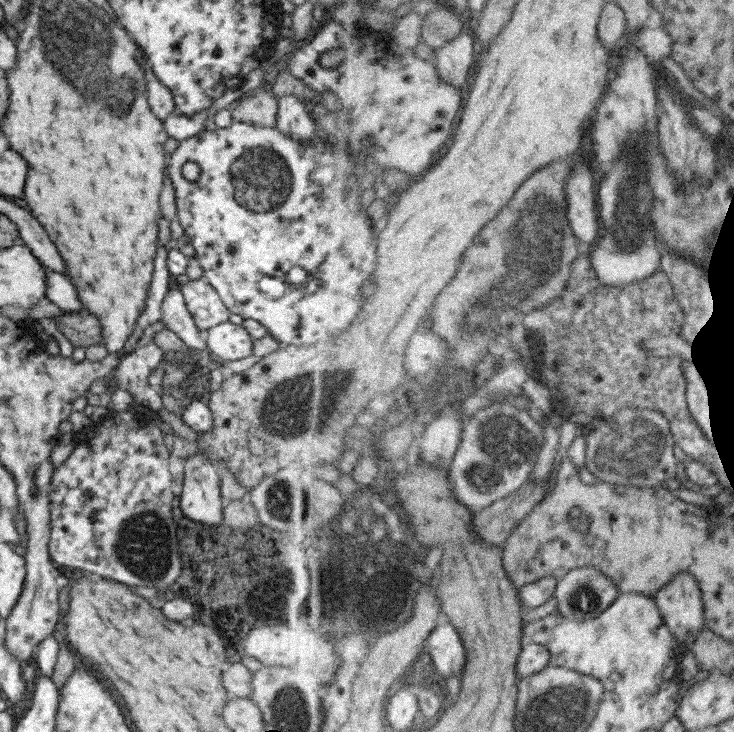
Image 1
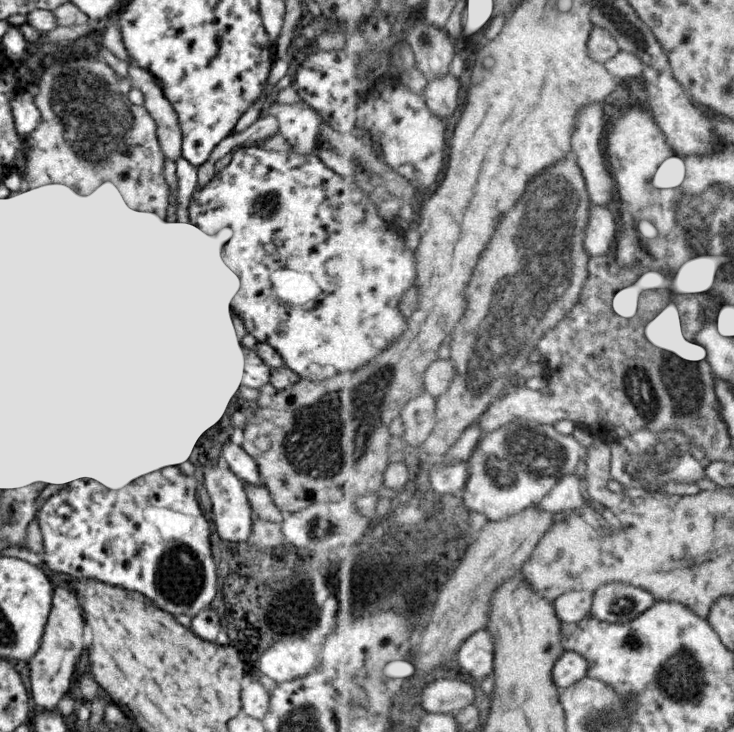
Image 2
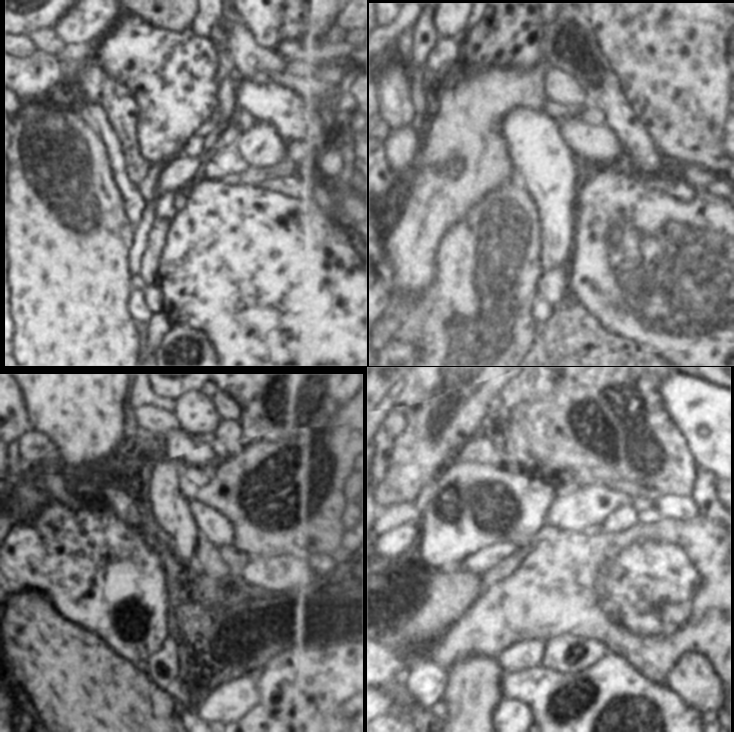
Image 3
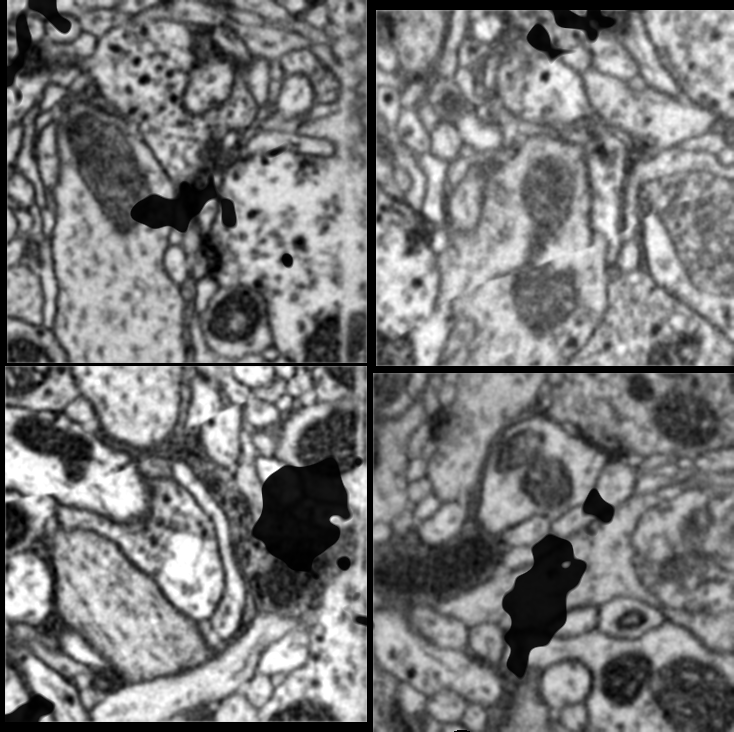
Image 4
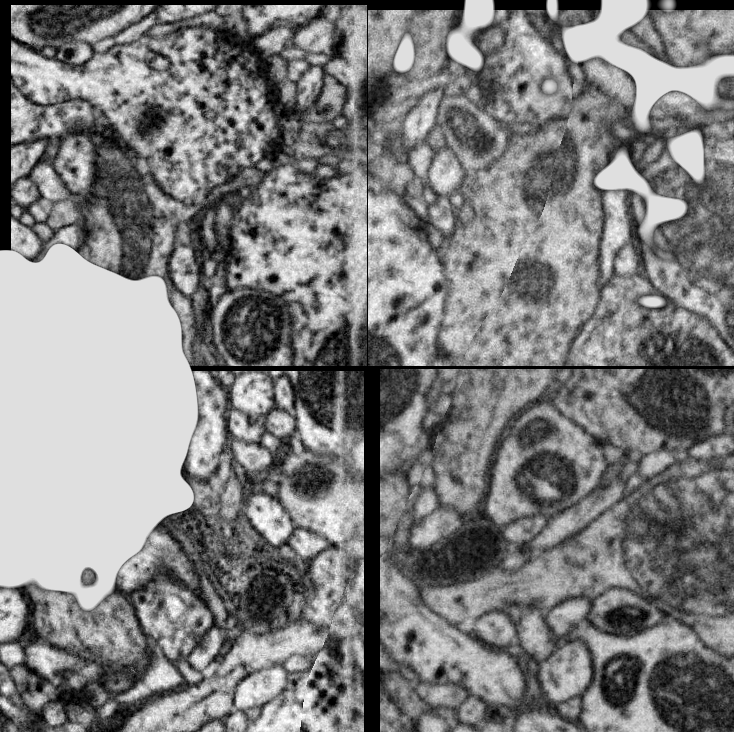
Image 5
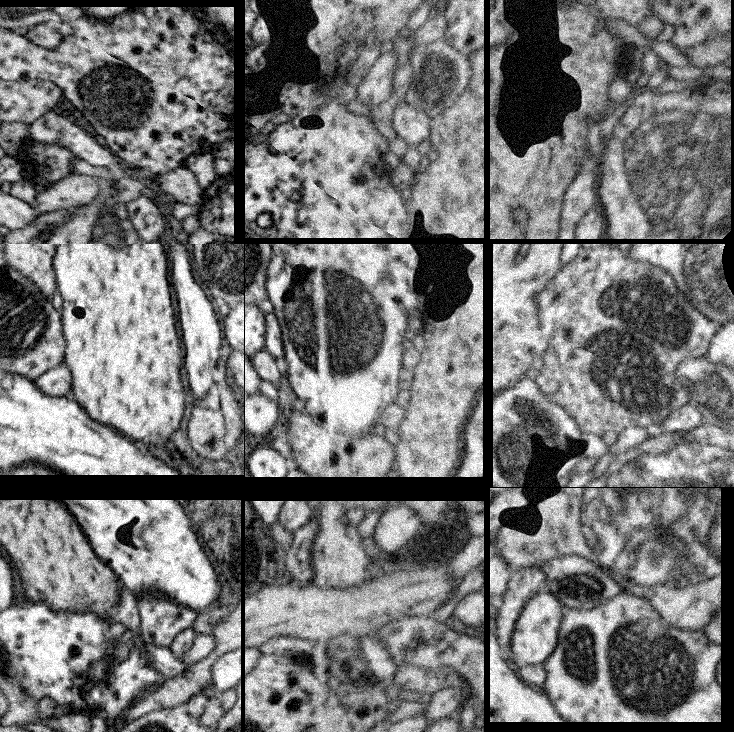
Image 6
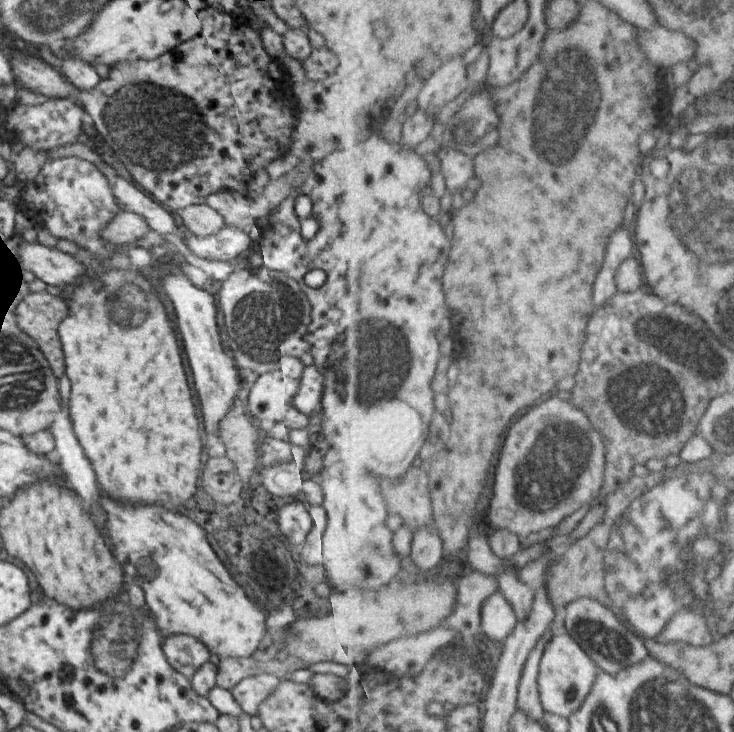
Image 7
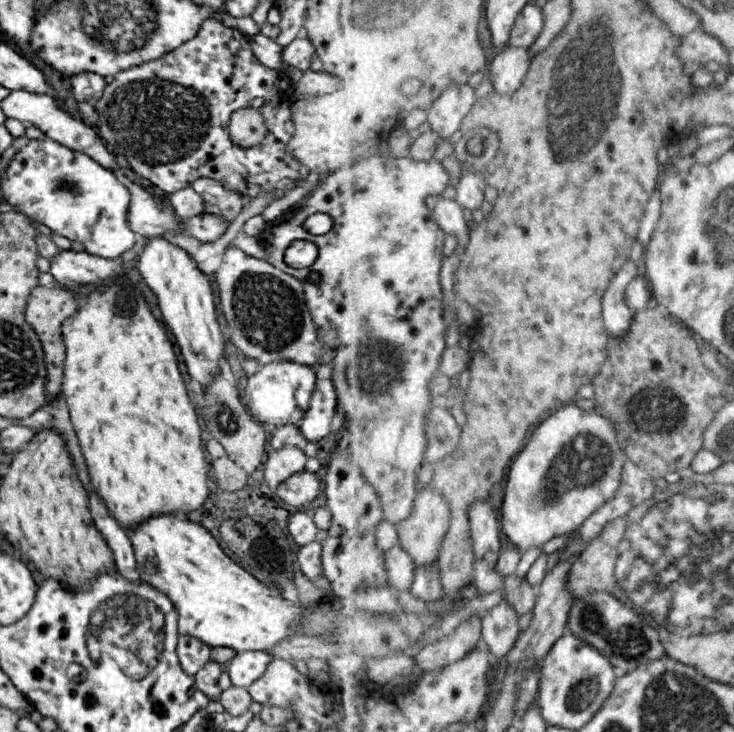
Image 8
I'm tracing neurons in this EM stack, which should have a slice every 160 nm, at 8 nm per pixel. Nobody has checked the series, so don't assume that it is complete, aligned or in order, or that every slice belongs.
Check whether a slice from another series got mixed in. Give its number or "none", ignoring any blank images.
none

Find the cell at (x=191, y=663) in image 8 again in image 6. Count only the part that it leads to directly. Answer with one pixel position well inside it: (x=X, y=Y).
(x=160, y=620)

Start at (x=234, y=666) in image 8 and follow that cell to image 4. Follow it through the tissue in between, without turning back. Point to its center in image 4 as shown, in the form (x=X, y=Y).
(x=288, y=653)

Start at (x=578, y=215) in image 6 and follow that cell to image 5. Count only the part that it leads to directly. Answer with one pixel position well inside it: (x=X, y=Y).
(x=618, y=235)

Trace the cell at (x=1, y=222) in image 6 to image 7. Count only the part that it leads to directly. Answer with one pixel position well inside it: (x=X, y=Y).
(x=52, y=267)

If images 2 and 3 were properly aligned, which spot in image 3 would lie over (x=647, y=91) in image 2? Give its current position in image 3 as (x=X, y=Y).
(x=606, y=132)

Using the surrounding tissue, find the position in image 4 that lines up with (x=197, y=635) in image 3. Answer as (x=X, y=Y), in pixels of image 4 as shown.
(x=257, y=582)

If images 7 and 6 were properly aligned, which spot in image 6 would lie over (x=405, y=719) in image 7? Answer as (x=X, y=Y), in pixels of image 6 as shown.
(x=381, y=709)

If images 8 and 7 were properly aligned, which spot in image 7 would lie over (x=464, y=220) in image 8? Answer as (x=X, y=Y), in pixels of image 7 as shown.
(x=457, y=216)

